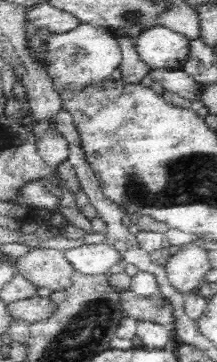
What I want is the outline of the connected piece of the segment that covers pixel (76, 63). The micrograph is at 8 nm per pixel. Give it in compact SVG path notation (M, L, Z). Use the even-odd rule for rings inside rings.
M80 24L66 34L52 35L46 42L47 52L42 62L53 77L55 89L59 92L80 91L111 80L109 76L119 69L122 60L119 39L120 36L113 29L91 24Z

